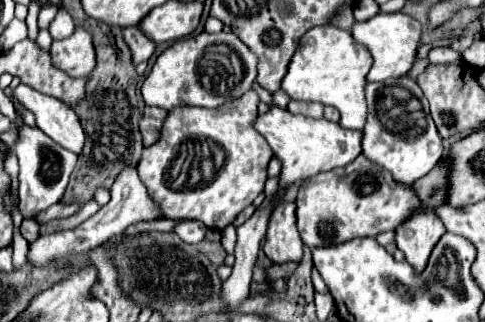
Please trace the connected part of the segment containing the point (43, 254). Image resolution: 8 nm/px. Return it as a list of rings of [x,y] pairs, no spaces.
[[[127,167],[125,171],[119,173],[117,181],[111,187],[111,201],[107,205],[103,205],[91,219],[87,219],[85,223],[81,223],[79,227],[71,229],[71,231],[59,231],[59,233],[51,233],[45,237],[39,237],[37,241],[33,241],[29,245],[29,261],[37,267],[43,267],[47,263],[51,263],[55,257],[61,255],[69,255],[73,251],[87,251],[97,247],[99,243],[105,243],[107,239],[125,233],[125,229],[129,225],[137,225],[141,221],[157,221],[163,219],[161,207],[149,197],[145,185],[141,183],[137,169]]]

